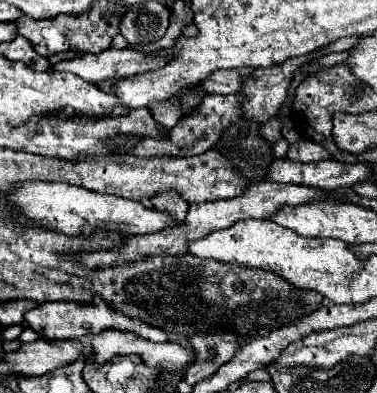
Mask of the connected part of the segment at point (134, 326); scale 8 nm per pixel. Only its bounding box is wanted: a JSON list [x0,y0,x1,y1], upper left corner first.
[25,297,167,341]

